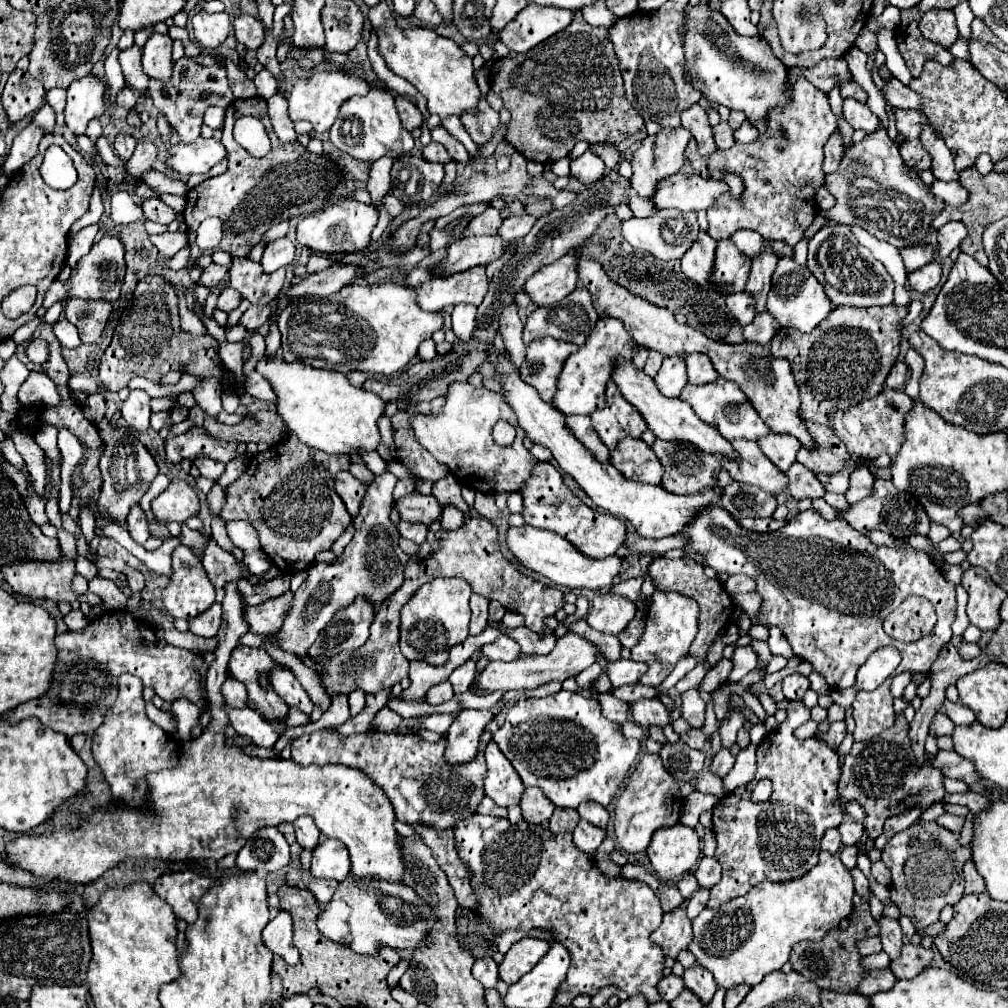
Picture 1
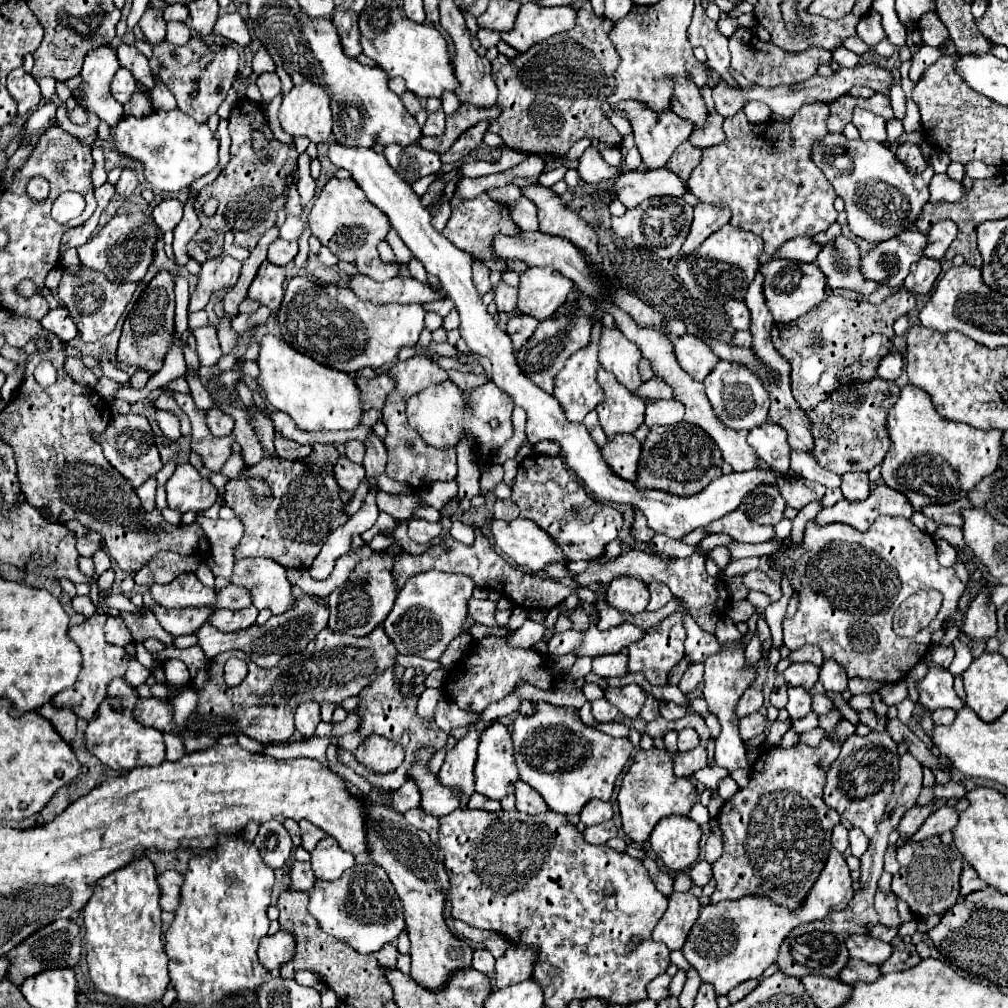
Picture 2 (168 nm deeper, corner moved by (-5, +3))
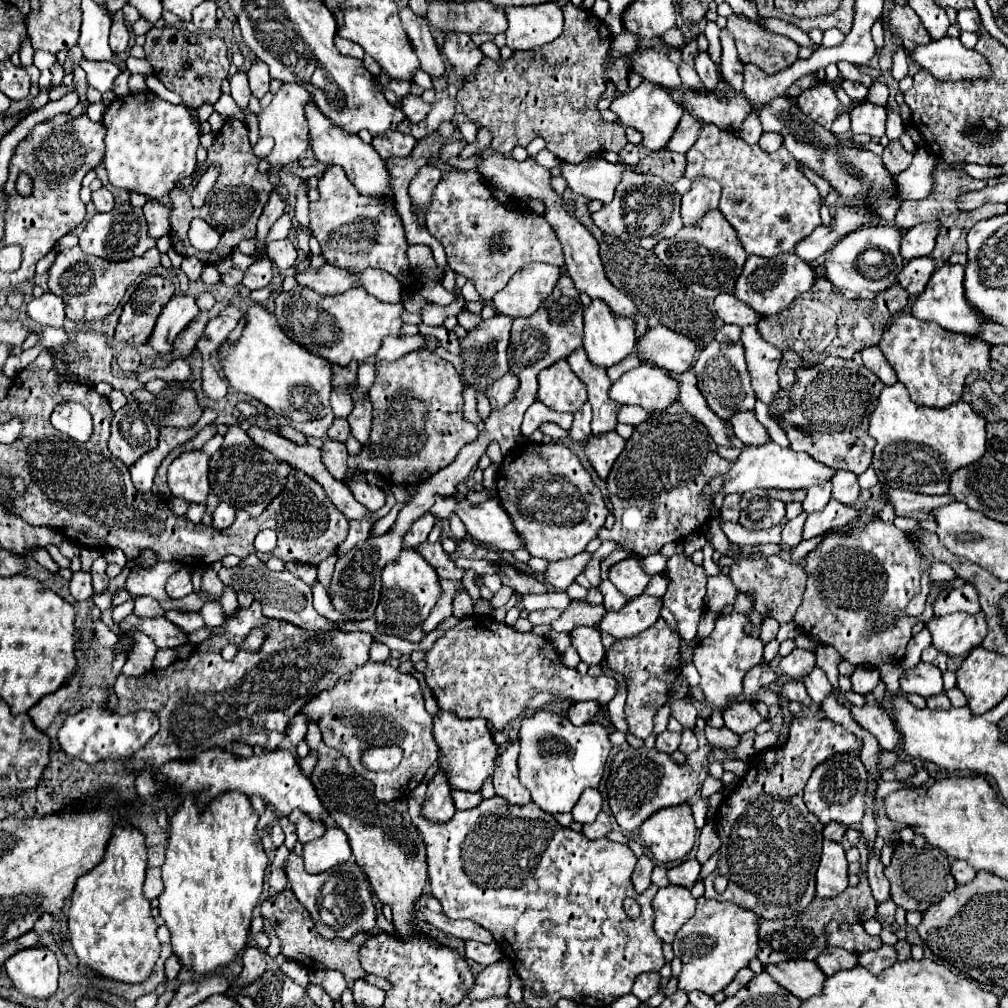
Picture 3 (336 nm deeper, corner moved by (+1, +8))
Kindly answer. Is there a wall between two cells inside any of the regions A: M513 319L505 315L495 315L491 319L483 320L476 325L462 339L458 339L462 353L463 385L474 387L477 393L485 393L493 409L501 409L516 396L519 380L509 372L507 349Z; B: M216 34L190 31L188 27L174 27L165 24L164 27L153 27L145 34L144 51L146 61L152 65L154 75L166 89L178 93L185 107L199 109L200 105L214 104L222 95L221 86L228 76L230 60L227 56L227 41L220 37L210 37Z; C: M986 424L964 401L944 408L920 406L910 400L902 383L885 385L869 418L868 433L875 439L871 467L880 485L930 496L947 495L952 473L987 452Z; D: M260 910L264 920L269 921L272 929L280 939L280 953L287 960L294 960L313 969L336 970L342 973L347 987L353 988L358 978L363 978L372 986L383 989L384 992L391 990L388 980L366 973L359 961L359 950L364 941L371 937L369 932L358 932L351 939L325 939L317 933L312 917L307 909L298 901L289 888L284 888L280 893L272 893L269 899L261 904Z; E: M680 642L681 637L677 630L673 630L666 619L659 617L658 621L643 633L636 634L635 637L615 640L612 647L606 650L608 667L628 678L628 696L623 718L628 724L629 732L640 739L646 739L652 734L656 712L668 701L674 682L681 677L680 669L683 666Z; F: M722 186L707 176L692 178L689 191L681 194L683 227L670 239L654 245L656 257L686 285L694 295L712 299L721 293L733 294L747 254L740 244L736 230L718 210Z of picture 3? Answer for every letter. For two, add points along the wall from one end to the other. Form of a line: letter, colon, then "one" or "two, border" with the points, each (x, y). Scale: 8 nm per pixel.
A: two, border (508, 372), (497, 378), (485, 392)
B: one
C: one
D: one
E: one
F: two, border (717, 210), (711, 208), (695, 223), (683, 226)

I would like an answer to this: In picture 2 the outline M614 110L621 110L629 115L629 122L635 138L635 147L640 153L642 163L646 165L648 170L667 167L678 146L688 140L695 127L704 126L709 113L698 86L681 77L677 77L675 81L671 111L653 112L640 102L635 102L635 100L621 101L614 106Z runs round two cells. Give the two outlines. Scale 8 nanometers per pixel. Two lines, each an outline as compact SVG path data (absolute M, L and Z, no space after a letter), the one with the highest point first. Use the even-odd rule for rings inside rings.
M677 77L675 81L671 112L680 118L690 120L694 127L703 127L709 113L698 86L681 77Z
M635 100L621 101L614 106L614 110L621 110L629 115L629 122L635 138L635 147L640 153L642 163L646 165L648 170L667 167L672 154L680 144L688 140L695 128L693 122L678 117L674 112L653 112L640 102L635 102Z

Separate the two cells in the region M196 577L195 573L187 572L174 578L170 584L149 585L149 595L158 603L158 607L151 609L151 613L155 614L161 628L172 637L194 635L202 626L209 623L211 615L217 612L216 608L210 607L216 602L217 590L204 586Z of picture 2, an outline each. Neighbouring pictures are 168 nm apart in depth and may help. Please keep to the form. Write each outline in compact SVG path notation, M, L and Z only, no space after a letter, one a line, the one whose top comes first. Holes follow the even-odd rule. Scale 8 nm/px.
M195 573L180 574L170 584L149 585L149 595L159 607L177 609L204 607L214 604L217 590L207 587L196 578Z
M158 606L151 609L161 628L172 637L194 635L202 626L209 623L211 615L215 612L217 612L216 608L210 606L188 607L180 610Z

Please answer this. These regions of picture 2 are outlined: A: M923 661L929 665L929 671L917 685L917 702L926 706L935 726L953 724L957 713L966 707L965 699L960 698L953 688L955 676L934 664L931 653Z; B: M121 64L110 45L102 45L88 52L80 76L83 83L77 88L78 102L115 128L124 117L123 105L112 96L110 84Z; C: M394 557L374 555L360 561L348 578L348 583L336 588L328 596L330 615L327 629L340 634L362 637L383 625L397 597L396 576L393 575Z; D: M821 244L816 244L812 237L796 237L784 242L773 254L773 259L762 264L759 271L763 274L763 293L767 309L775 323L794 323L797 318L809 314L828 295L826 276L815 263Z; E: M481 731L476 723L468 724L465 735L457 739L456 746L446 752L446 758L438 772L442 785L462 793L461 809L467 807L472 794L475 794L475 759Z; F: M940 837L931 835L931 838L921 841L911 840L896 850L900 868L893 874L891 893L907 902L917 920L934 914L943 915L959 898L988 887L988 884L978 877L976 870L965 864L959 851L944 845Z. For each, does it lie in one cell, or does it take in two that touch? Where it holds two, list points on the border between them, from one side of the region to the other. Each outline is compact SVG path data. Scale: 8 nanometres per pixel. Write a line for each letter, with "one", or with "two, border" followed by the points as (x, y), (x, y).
A: two, border (930, 712), (934, 709), (950, 708), (956, 713)
B: one
C: one
D: two, border (773, 259), (785, 258), (814, 263)
E: one
F: two, border (964, 863), (958, 883), (961, 896)

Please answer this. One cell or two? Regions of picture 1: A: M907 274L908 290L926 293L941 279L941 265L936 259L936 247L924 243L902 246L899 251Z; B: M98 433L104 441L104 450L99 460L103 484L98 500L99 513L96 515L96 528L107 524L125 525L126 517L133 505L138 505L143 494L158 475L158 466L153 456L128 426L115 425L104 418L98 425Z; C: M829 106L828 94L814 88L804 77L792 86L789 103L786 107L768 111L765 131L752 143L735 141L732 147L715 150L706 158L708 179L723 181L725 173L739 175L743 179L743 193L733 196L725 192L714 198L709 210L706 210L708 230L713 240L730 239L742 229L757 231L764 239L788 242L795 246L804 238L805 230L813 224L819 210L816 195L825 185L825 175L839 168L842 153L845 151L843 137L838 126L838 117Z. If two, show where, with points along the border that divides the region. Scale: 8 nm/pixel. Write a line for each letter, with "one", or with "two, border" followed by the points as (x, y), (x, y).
A: two, border (934, 260), (923, 264), (907, 274)
B: one
C: two, border (838, 128), (822, 145), (823, 159), (821, 168), (825, 174)

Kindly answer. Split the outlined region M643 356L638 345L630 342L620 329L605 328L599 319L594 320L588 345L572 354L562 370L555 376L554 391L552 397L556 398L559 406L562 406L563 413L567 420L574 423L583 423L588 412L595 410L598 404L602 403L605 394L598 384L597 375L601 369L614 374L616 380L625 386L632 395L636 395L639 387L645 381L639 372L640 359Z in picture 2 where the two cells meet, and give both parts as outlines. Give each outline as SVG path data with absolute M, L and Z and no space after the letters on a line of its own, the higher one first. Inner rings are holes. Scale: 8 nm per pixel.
M599 319L594 320L589 344L572 354L566 360L562 370L555 376L554 391L551 392L552 397L556 398L559 406L562 406L563 413L570 422L583 423L586 414L595 410L596 406L602 403L605 398L597 380L598 371L602 369L602 365L598 361L598 354L599 341L604 327Z
M604 327L599 341L598 361L602 369L614 374L616 380L632 395L636 395L639 387L645 383L639 372L642 358L638 345L630 342L620 329Z

